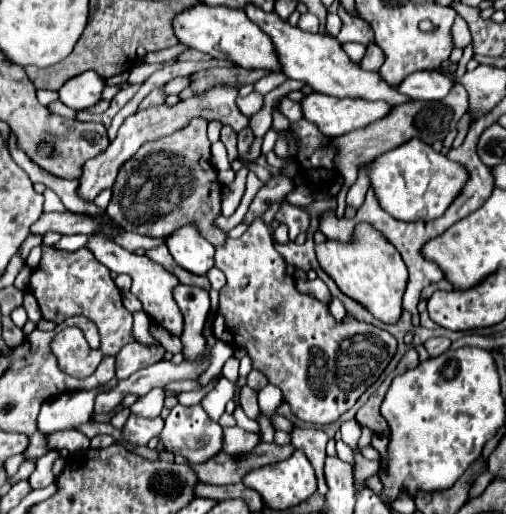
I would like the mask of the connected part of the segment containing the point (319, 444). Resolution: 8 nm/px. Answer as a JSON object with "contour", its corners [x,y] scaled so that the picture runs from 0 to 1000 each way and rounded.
{"contour":[[[581,833],[573,840],[573,860],[581,872],[597,875],[605,891],[617,899],[628,930],[628,957],[644,961],[648,946],[640,934],[640,891],[644,891],[644,860],[648,848],[632,833]]]}

